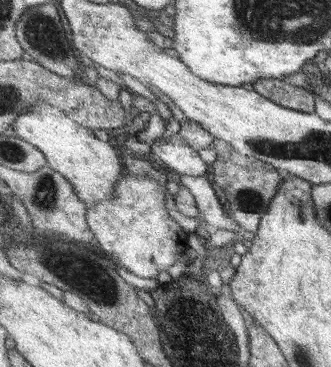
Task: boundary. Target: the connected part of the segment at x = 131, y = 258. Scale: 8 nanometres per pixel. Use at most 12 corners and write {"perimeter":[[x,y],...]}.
{"perimeter":[[125,172],[88,206],[99,247],[155,280],[189,252],[166,184]]}

